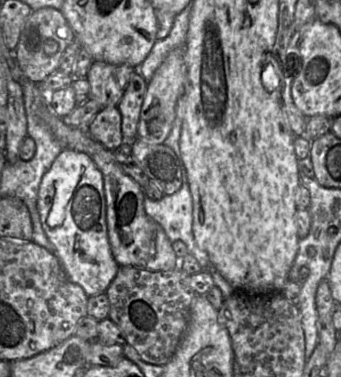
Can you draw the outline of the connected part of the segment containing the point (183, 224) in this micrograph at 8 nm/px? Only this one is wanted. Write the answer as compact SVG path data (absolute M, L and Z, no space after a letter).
M181 161L182 186L171 194L164 195L159 200L152 200L145 196L144 209L146 214L156 221L165 231L169 240L182 241L187 245L188 254L193 255L205 271L214 270L206 253L201 251L193 236L193 200L186 178L185 168Z

